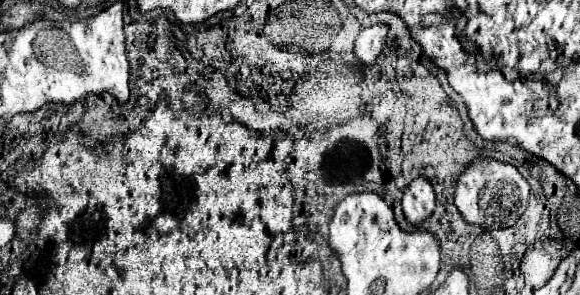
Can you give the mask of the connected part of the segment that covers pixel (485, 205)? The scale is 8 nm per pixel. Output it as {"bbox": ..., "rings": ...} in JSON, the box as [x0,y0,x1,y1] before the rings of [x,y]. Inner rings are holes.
{"bbox":[455,158,529,228],"rings":[[[491,158],[477,160],[465,168],[465,172],[457,180],[455,190],[455,206],[469,224],[477,224],[481,228],[489,228],[489,224],[499,228],[511,228],[519,216],[525,212],[529,198],[529,184],[519,174],[519,170],[511,164],[503,164]]]}

